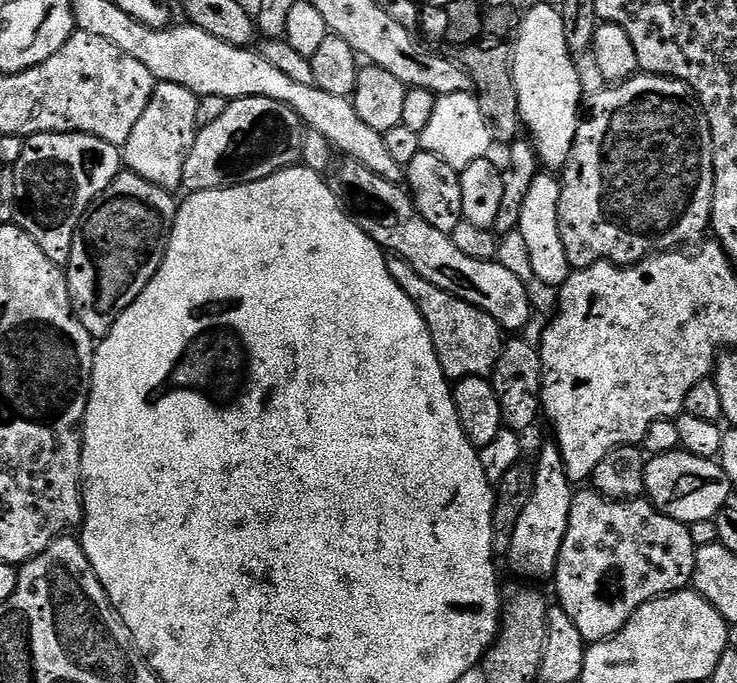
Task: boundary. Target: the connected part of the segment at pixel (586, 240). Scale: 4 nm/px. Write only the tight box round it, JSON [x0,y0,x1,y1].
[558,74,714,269]

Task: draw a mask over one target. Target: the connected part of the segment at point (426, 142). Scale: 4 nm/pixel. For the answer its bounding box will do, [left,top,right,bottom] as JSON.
[420,92,494,170]

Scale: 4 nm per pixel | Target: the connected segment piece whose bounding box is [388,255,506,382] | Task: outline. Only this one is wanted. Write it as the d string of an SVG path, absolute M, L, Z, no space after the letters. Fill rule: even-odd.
M388 256L390 278L402 286L402 290L418 306L422 318L428 324L430 338L434 342L434 350L438 354L438 362L442 366L449 381L455 382L471 376L491 377L494 366L498 362L501 350L506 343L505 333L500 324L490 314L486 314L478 306L466 302L462 298L454 298L454 294L446 294L434 282L426 282L410 262L401 256Z

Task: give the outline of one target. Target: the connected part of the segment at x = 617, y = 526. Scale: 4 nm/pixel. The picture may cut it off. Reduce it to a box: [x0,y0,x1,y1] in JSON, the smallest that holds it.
[554,491,697,644]

